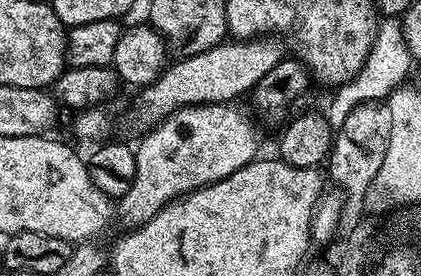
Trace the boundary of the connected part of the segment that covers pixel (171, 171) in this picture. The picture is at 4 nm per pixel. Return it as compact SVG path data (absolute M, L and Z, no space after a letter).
M202 103L181 107L140 139L143 140L135 147L137 177L133 177L129 193L121 196L117 203L118 214L120 211L125 218L132 219L132 224L135 225L148 223L164 205L174 199L182 199L198 187L207 187L237 173L237 169L249 165L260 154L258 129L251 124L251 119L245 112L238 111L231 103Z

